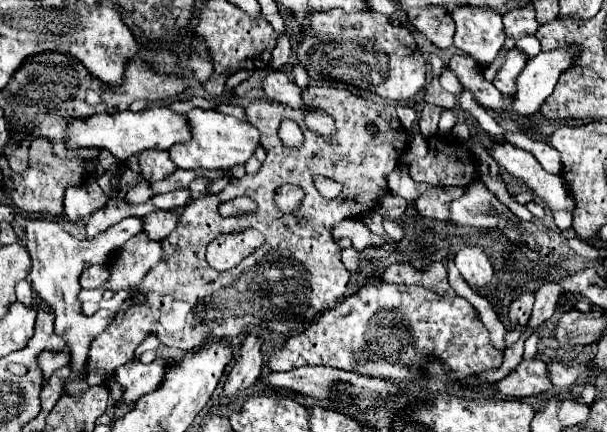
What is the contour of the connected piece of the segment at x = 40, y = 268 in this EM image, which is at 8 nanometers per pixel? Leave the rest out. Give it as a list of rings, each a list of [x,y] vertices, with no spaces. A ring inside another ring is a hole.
[[[123,219],[121,223],[101,231],[97,237],[93,239],[85,239],[79,241],[75,237],[71,237],[69,233],[65,233],[57,223],[53,221],[29,221],[25,227],[25,247],[27,253],[31,255],[33,267],[29,273],[29,281],[33,291],[37,293],[37,297],[51,309],[51,313],[55,315],[55,333],[59,337],[63,337],[65,345],[71,351],[71,375],[69,381],[65,383],[65,393],[71,397],[81,397],[91,385],[87,383],[87,357],[89,357],[89,347],[91,341],[101,335],[109,323],[113,321],[113,313],[105,311],[105,313],[95,313],[91,317],[81,313],[81,303],[77,299],[81,285],[79,285],[79,275],[83,273],[85,265],[93,265],[95,261],[107,261],[107,257],[121,249],[133,235],[137,235],[141,231],[141,219]]]

